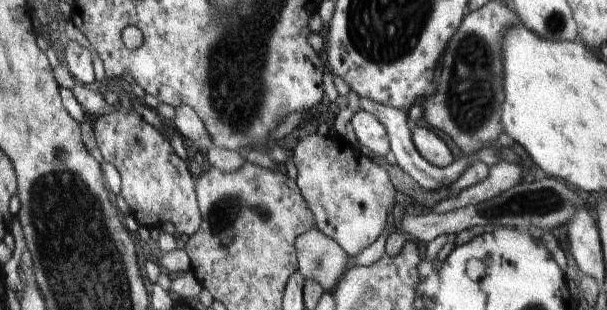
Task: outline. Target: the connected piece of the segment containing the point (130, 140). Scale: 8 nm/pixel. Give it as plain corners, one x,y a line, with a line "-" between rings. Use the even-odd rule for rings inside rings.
128,111
102,114
92,121
94,137
102,157
112,163
121,177
120,195
129,205
131,216
140,226
160,229
170,221
175,231
184,235
194,235
201,224
201,213
195,192
195,180
187,166
187,160
182,160
160,131
148,124
141,115
130,114

